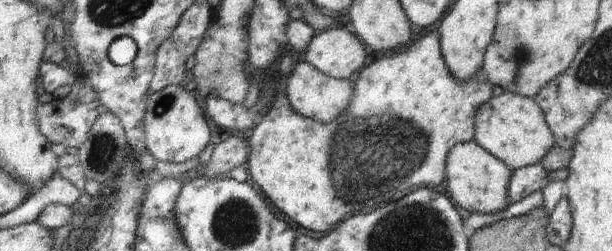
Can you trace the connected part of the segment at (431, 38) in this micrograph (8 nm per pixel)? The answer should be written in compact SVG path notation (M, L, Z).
M428 32L424 34L422 38L418 38L416 42L410 42L404 52L394 53L391 56L381 57L378 60L373 60L361 68L359 72L359 79L356 78L353 82L353 102L346 108L346 112L342 116L338 116L334 122L330 124L322 124L317 120L312 120L302 116L301 113L294 110L293 105L290 104L289 97L286 94L286 85L288 84L288 78L290 74L294 72L294 67L299 63L298 54L290 47L282 52L282 58L280 58L276 75L281 82L280 88L274 97L274 104L270 108L268 114L264 116L257 127L253 130L253 133L249 136L250 139L250 160L248 161L248 172L251 178L258 184L271 202L284 214L287 214L290 219L298 223L300 226L314 230L316 232L330 232L337 227L341 222L346 220L348 212L360 212L360 210L370 210L376 206L378 200L388 200L388 196L392 192L404 192L412 186L438 186L444 178L444 163L446 162L446 154L450 152L450 148L454 148L456 144L466 144L473 140L474 136L474 114L476 110L482 106L492 96L492 86L488 82L486 75L483 74L483 70L480 69L470 80L466 82L456 82L453 76L447 71L446 65L442 60L441 53L439 52L439 36L436 32Z

